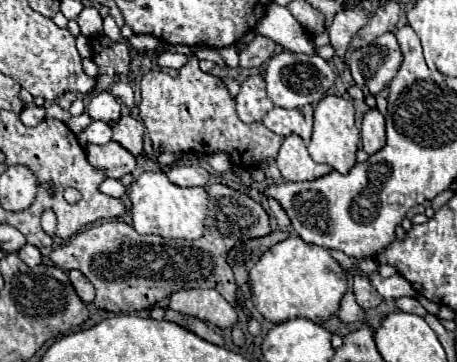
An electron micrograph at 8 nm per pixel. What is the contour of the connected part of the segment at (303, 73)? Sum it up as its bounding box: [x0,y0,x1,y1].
[264,52,334,108]

